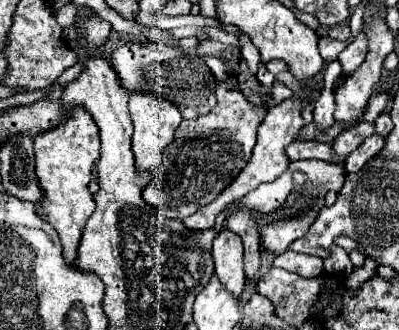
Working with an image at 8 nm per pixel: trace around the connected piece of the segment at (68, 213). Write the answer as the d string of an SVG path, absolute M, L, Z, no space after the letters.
M70 107L70 117L58 125L58 129L42 133L42 137L34 137L34 173L42 189L42 199L34 203L34 207L36 213L58 231L68 265L76 265L82 225L86 225L96 207L94 197L88 191L88 183L92 179L92 167L100 155L98 149L98 127L84 109L76 107Z

